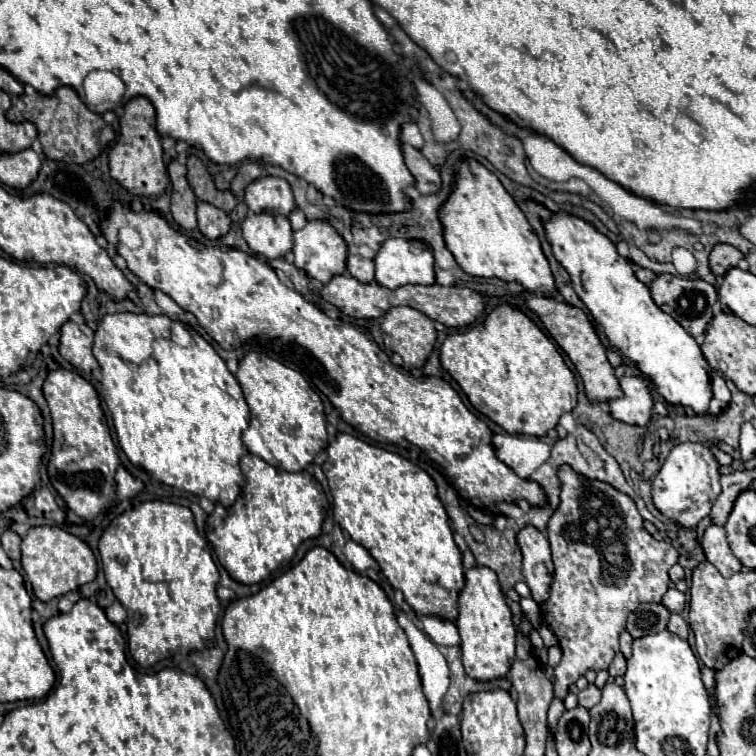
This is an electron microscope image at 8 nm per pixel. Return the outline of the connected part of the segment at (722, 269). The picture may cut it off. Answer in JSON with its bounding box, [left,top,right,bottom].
[709,244,743,278]

